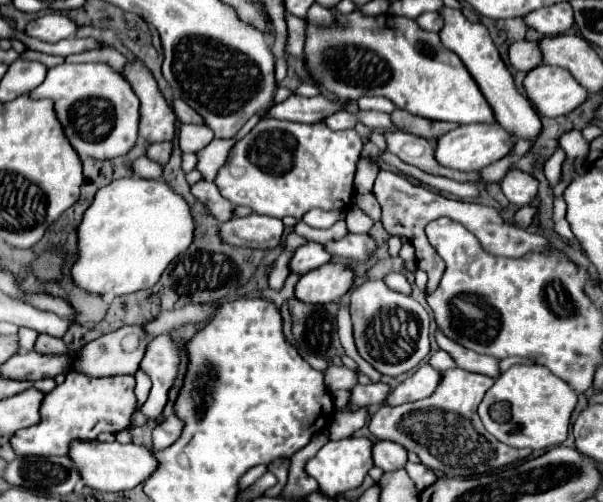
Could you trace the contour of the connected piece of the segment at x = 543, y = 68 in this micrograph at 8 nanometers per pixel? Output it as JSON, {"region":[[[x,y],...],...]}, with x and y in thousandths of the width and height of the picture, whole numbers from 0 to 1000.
{"region":[[[894,129],[874,145],[871,181],[904,233],[940,229],[973,197],[967,169],[960,169],[940,137],[917,129]]]}

